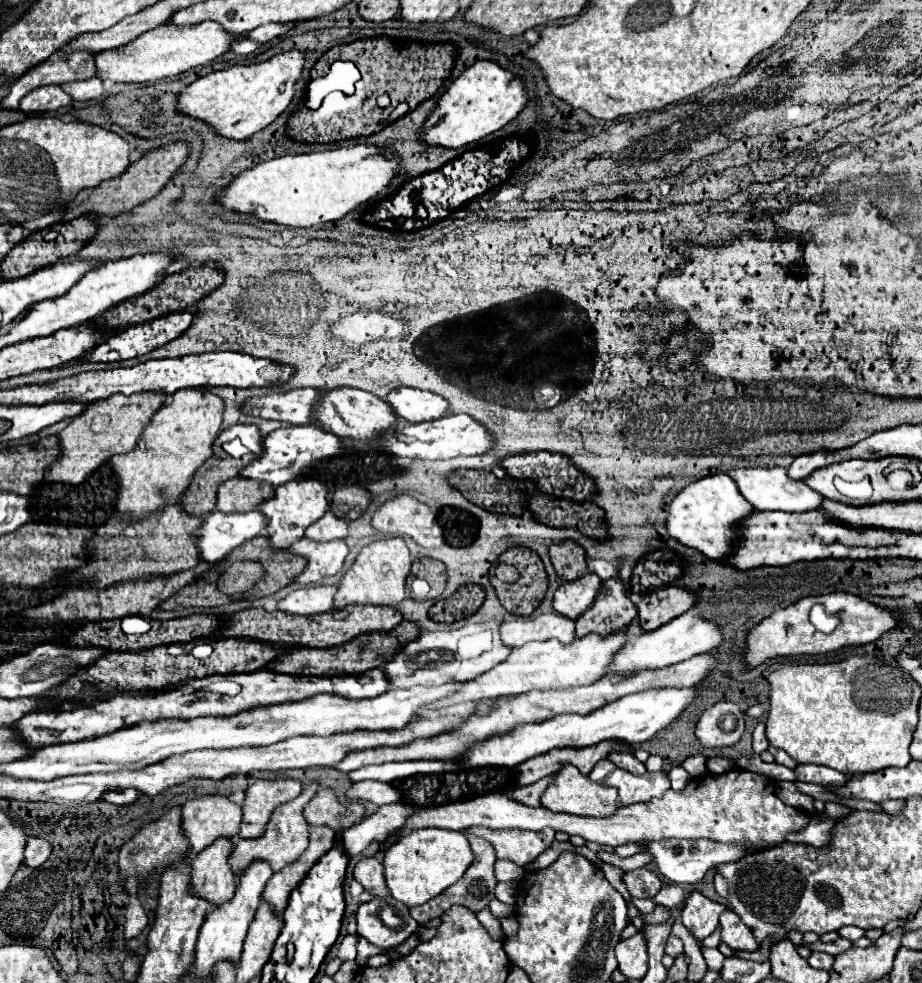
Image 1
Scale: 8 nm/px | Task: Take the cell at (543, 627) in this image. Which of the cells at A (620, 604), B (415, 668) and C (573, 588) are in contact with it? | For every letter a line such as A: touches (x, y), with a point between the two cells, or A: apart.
A: touches (574, 629)
B: touches (501, 639)
C: touches (564, 616)

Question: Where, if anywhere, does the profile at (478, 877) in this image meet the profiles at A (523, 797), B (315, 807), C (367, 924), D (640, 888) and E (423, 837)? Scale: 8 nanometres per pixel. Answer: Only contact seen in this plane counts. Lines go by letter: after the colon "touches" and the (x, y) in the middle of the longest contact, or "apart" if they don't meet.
A: apart
B: apart
C: touches (413, 917)
D: apart
E: touches (457, 881)

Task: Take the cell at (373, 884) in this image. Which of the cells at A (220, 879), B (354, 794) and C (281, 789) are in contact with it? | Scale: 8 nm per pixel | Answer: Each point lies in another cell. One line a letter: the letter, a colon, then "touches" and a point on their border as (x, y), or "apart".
A: apart
B: apart
C: apart

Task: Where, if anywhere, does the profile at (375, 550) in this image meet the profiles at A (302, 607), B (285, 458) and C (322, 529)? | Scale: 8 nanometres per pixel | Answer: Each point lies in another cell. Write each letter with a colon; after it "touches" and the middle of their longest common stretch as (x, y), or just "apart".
A: touches (333, 600)
B: apart
C: apart

